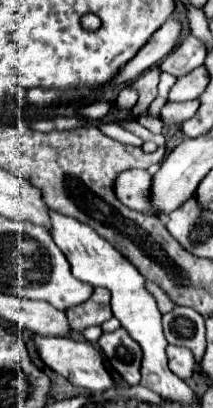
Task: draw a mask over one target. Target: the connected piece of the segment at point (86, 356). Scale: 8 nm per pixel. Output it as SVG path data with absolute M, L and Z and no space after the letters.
M35 336L35 346L37 346L37 352L39 352L41 360L49 368L53 368L57 374L65 376L73 386L81 386L81 388L87 388L91 392L107 392L109 388L117 386L113 376L105 368L101 352L95 346L91 346L89 342L81 342L81 340L73 340L73 338Z

